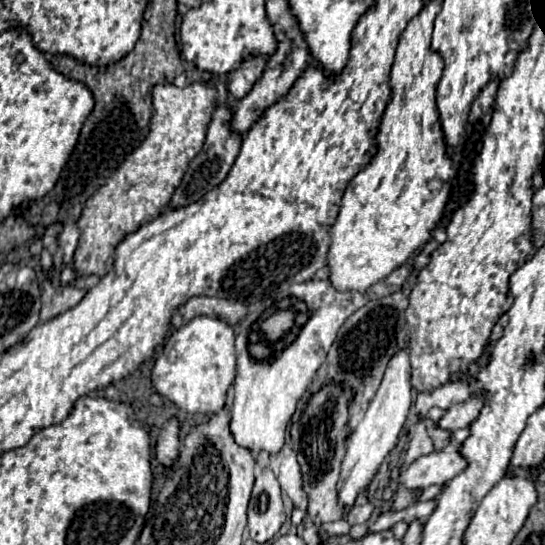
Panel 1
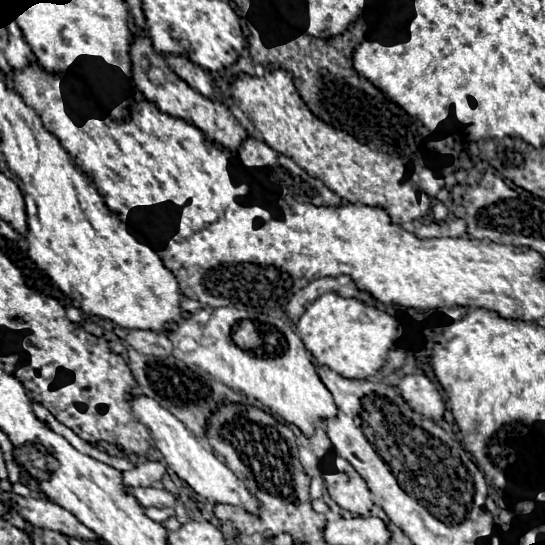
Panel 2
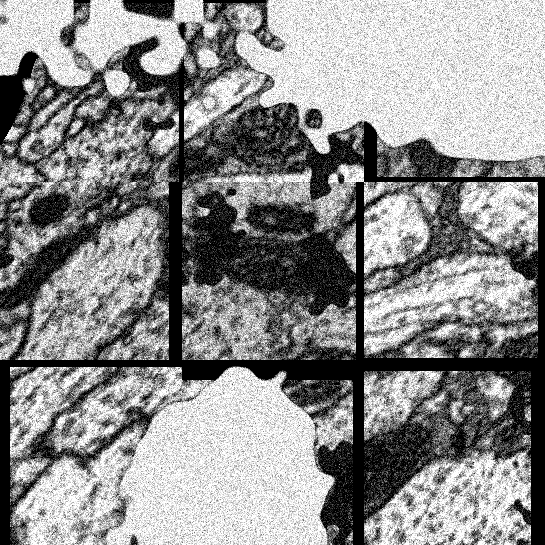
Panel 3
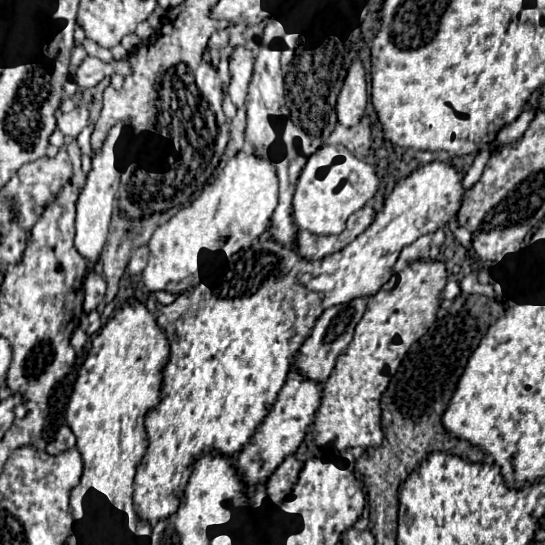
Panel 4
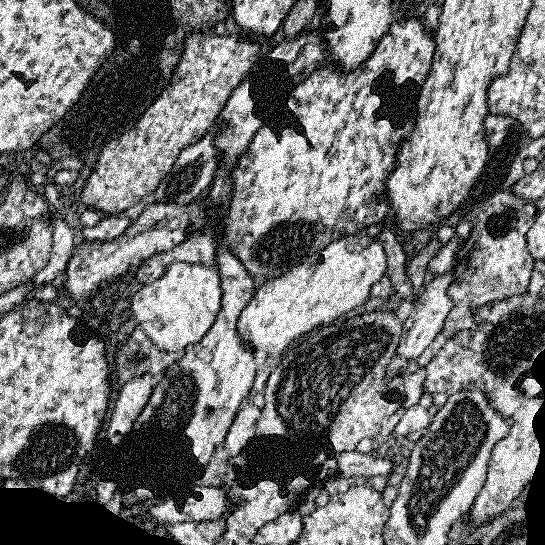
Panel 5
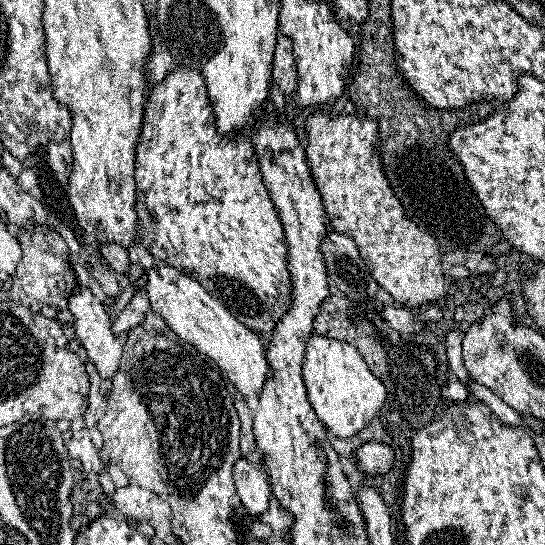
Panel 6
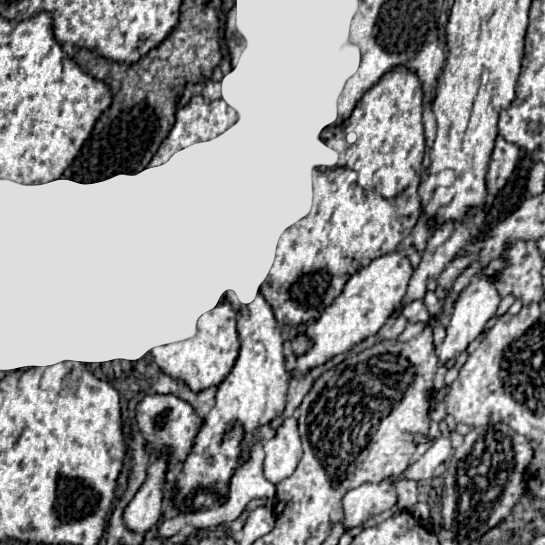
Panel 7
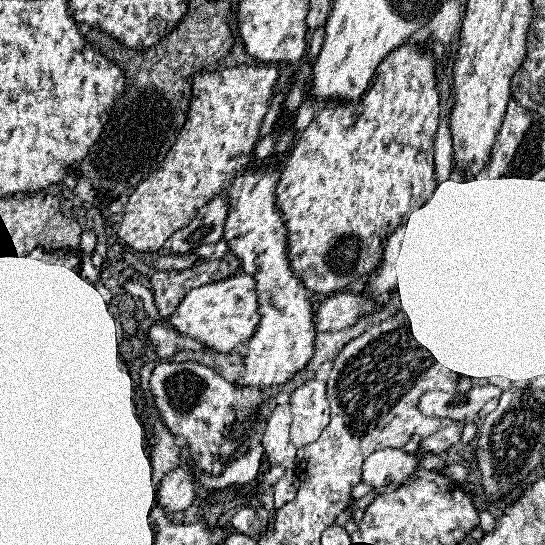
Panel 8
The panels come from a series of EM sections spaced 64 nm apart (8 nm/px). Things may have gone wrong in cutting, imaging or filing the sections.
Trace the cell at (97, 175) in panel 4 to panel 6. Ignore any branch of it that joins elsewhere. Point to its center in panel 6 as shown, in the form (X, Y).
(91, 325)

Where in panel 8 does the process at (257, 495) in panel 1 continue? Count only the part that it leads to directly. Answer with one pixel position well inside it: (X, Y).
(308, 410)

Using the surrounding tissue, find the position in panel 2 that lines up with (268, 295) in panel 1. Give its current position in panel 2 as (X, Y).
(257, 308)

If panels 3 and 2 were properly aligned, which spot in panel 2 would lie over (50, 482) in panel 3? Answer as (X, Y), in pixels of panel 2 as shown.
(44, 50)

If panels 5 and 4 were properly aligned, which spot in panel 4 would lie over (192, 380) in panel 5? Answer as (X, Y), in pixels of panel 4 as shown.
(302, 126)

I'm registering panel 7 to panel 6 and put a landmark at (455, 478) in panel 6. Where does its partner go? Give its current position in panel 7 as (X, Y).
(76, 429)

